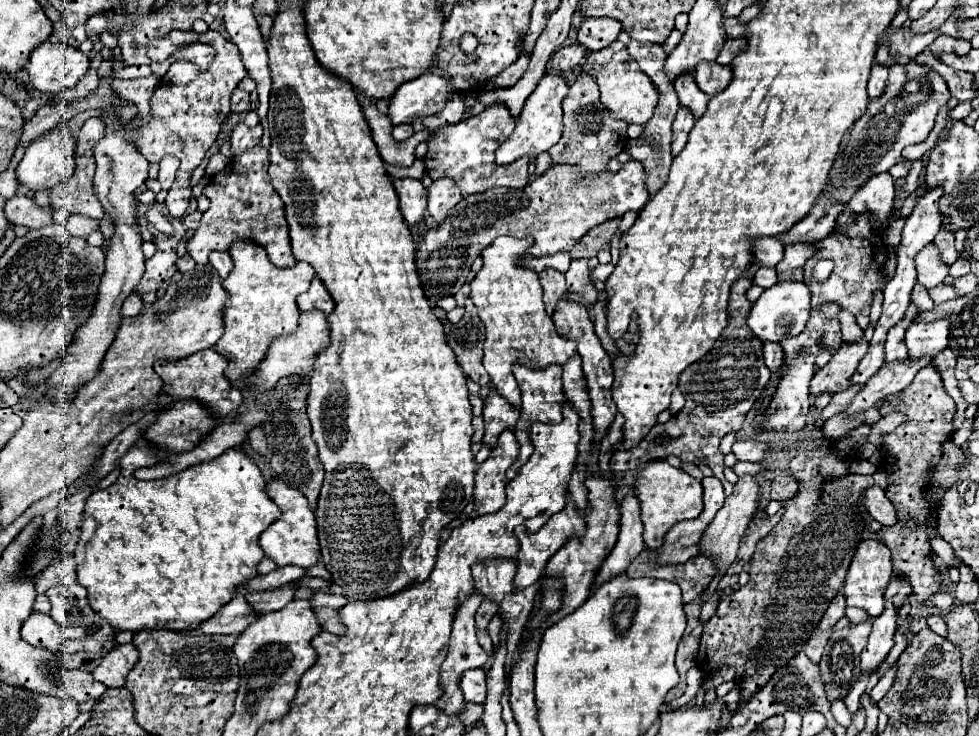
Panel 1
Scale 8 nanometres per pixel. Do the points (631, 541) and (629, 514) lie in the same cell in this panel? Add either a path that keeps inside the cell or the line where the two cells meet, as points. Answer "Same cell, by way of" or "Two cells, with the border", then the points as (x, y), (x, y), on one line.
Same cell, by way of (628, 528)

